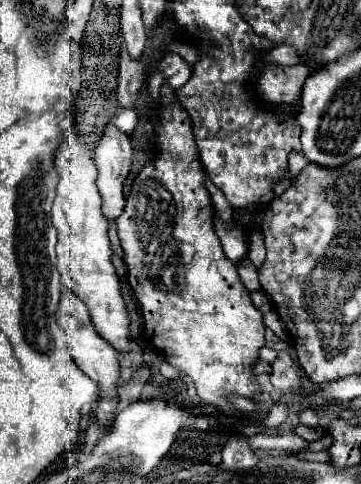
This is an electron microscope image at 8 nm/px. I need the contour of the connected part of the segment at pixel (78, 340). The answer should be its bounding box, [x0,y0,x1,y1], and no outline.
[58,288,120,428]

